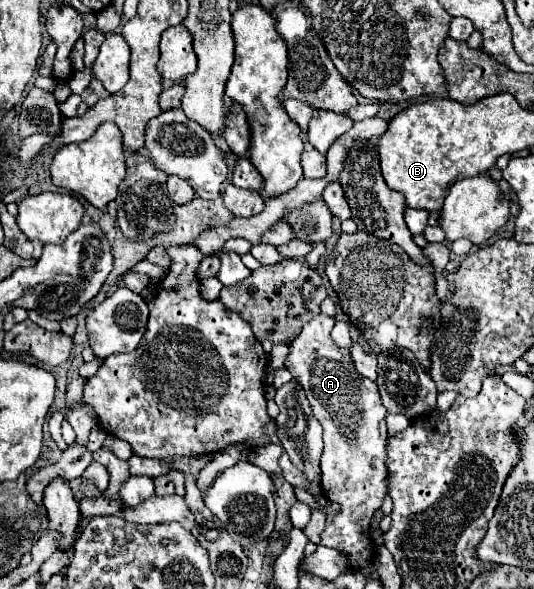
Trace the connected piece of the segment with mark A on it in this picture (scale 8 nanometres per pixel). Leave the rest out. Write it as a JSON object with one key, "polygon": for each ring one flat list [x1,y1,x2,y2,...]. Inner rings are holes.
{"polygon":[[319,314,307,322,301,334,289,344,285,368,293,374,311,404,313,416,323,426,323,456,321,456,321,488,327,500,339,504,339,514,327,516,321,544,343,552,353,570,365,568,373,556,369,538,369,524,373,514,381,508,387,494,385,442,389,438,385,426,387,410,381,404,377,384,355,372,349,350,339,348,331,340,335,320]]}

